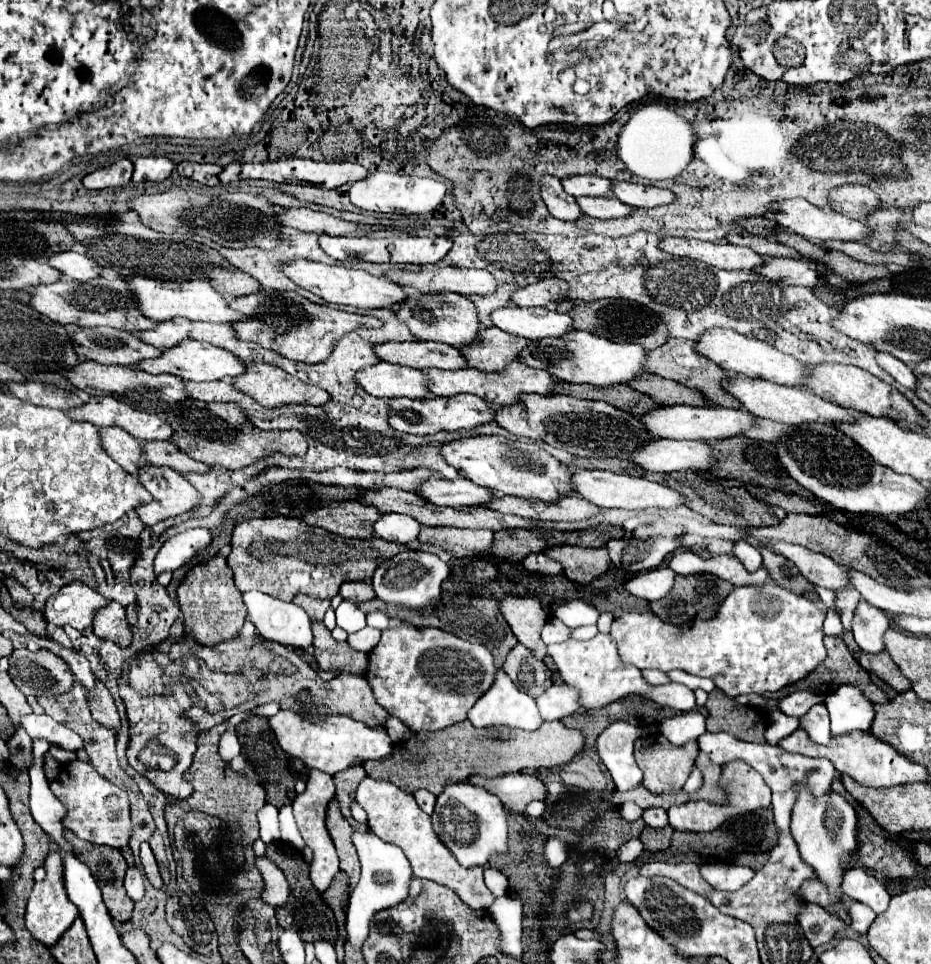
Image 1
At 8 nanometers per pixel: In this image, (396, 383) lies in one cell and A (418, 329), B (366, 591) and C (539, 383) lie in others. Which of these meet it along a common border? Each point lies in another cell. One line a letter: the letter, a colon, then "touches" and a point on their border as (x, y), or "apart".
A: apart
B: apart
C: touches (427, 383)

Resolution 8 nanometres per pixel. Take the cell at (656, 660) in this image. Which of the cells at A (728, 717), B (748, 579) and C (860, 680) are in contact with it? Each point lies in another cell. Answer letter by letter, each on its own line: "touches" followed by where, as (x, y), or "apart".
A: touches (724, 693)
B: touches (756, 586)
C: touches (811, 671)

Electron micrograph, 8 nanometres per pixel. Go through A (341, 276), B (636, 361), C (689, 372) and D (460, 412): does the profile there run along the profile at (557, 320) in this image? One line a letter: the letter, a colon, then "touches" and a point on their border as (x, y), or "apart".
A: apart
B: touches (553, 336)
C: apart
D: apart

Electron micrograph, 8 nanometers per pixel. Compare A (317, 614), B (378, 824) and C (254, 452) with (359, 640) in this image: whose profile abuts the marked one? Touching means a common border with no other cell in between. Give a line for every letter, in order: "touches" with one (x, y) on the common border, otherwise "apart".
A: apart
B: apart
C: apart

